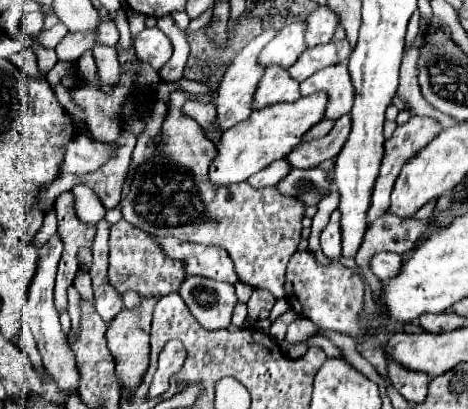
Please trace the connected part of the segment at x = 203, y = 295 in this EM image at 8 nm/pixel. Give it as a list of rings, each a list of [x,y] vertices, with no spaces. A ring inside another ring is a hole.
[[[187,277],[181,285],[179,295],[185,305],[197,317],[197,321],[209,329],[227,329],[231,323],[231,313],[237,303],[233,285],[219,283],[207,277]]]

